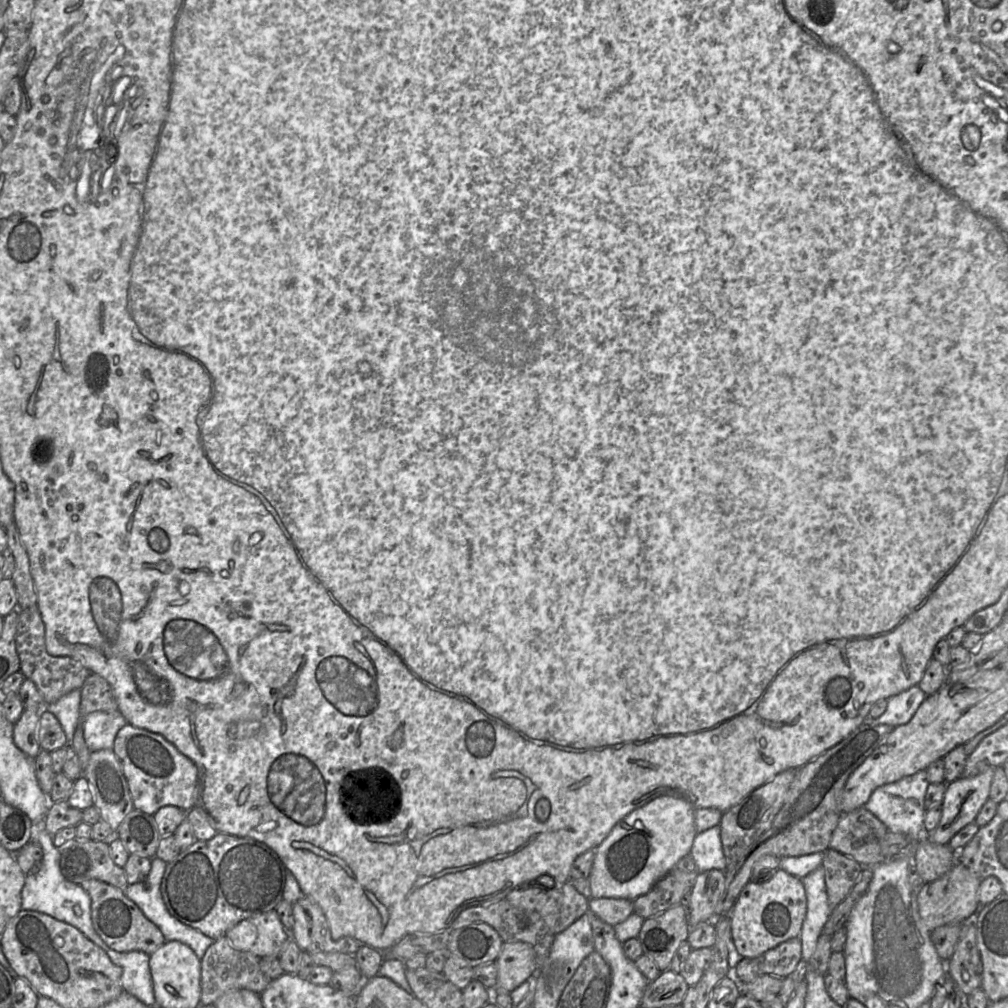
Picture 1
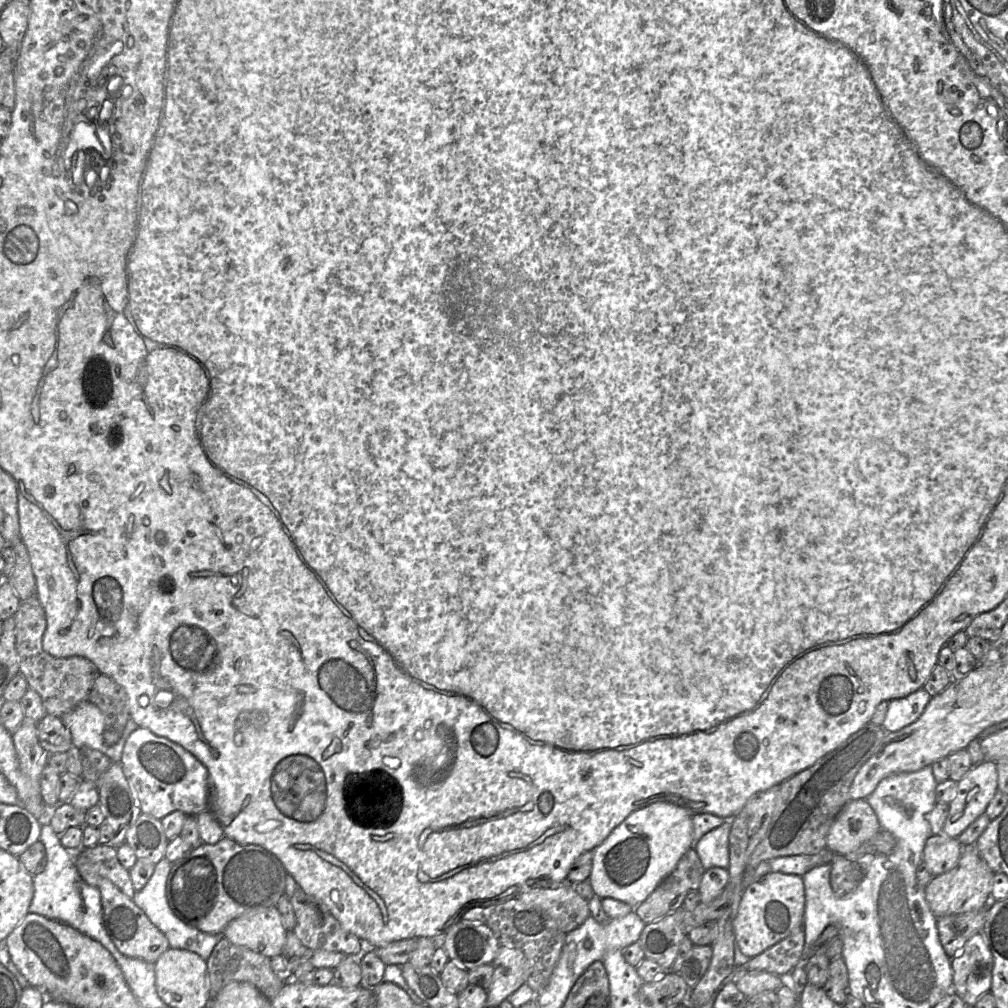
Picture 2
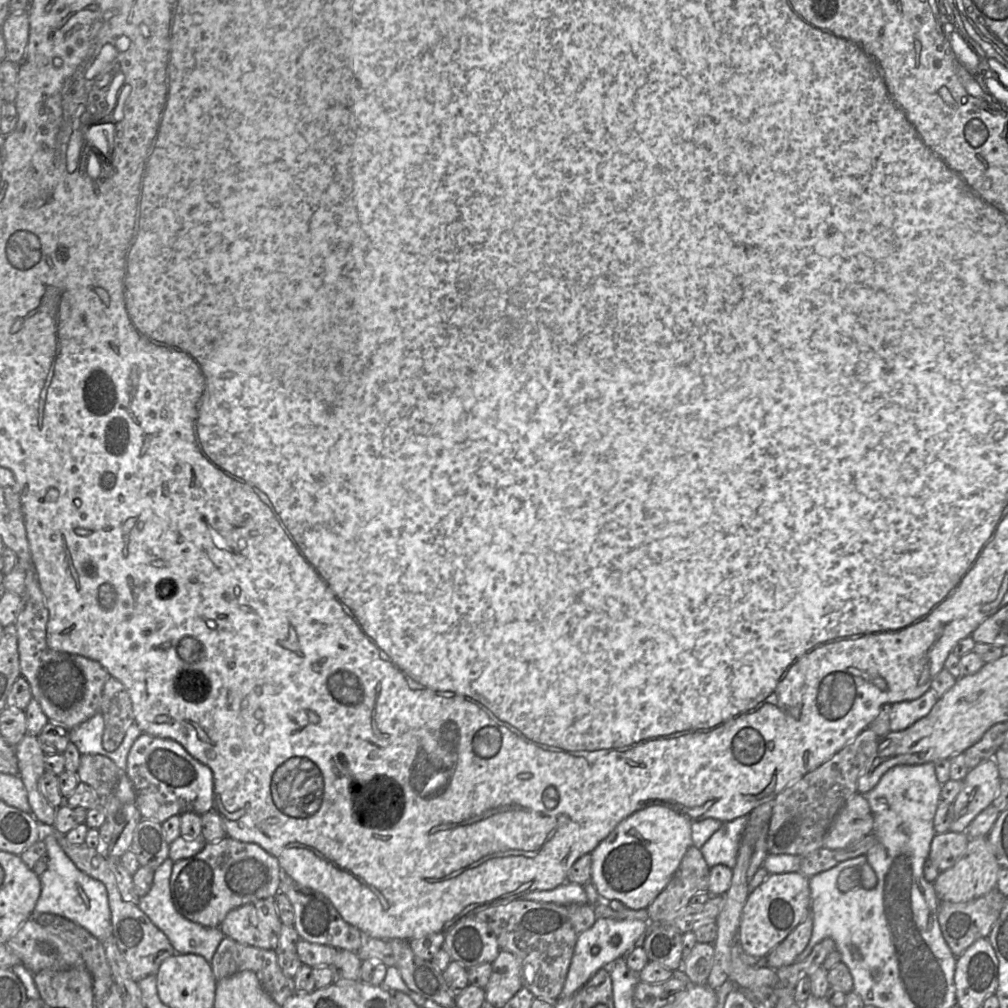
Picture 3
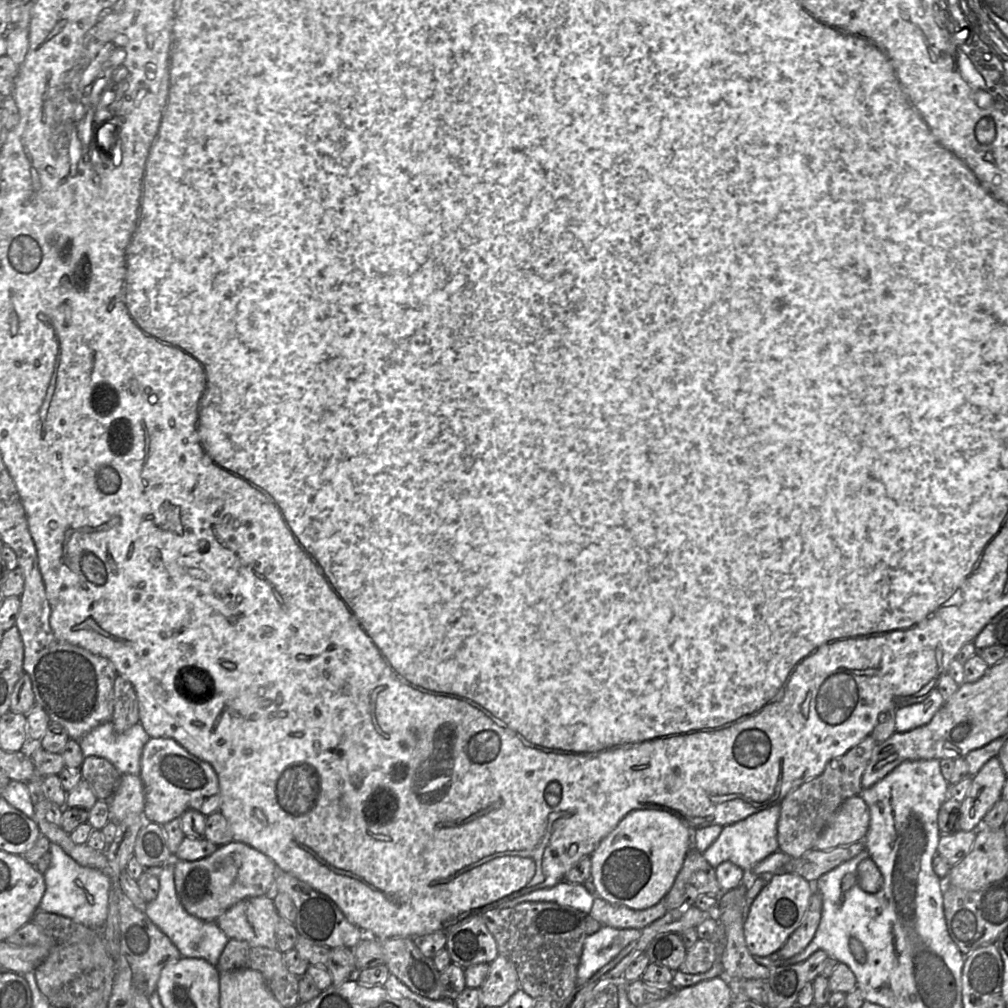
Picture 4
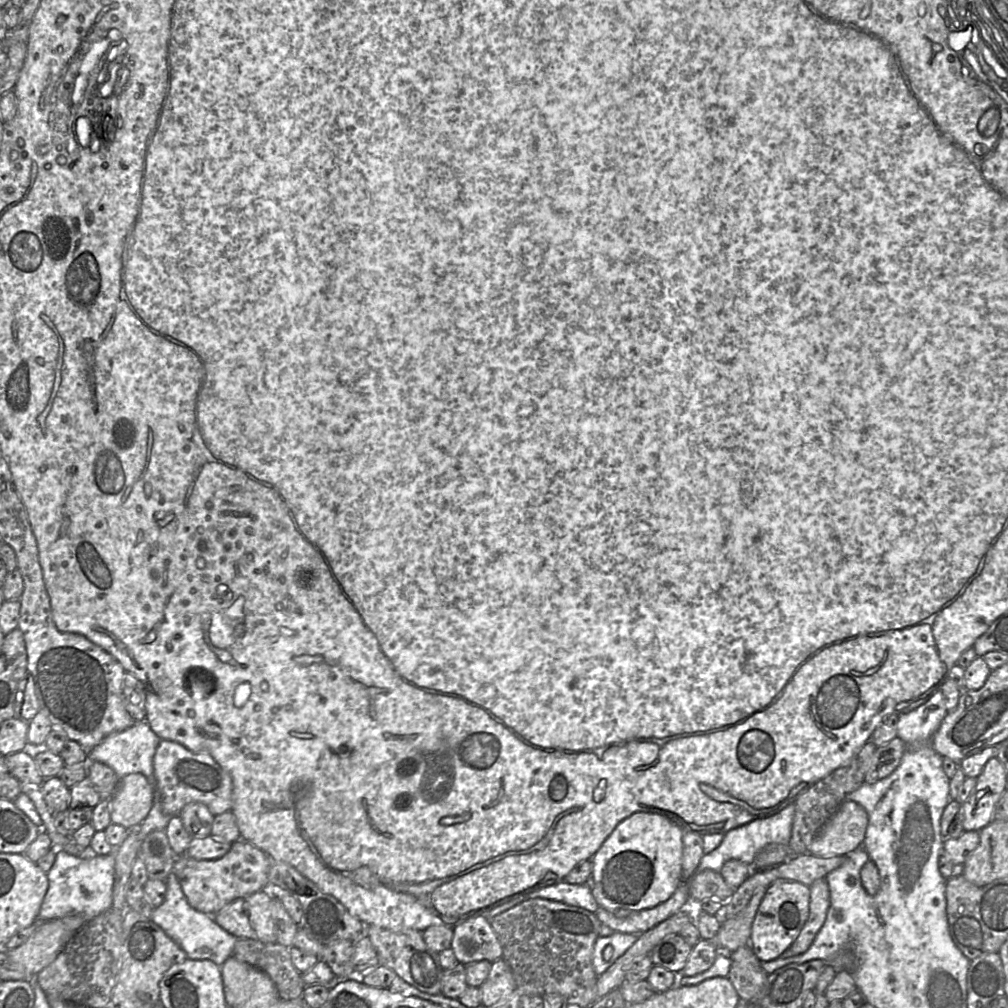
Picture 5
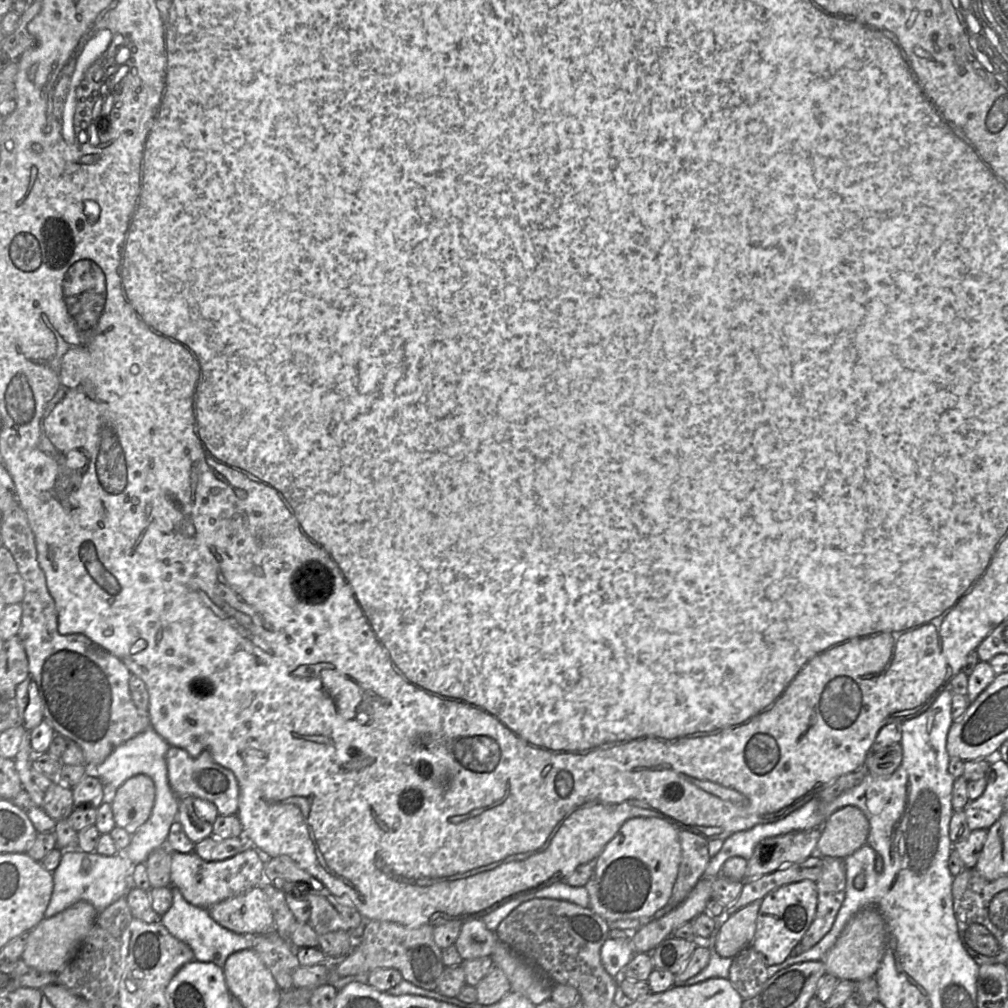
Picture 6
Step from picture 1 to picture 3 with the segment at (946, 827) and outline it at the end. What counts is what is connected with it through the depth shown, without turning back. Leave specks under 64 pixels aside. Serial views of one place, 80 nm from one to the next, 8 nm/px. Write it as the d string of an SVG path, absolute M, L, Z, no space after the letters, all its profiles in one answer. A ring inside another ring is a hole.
M988 759L969 770L963 780L963 788L953 805L950 832L965 832L984 809L991 806L996 798L1002 780L994 759Z

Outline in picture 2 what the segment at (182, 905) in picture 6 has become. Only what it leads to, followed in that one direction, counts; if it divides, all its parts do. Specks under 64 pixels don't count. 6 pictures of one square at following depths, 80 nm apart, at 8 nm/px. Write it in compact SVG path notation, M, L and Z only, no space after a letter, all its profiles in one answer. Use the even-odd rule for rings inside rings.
M163 858L155 865L153 875L146 886L135 893L132 900L140 907L151 922L160 929L169 941L171 948L196 952L205 961L211 955L222 934L210 934L190 926L180 920L170 909L166 896L166 883L171 870L171 862Z

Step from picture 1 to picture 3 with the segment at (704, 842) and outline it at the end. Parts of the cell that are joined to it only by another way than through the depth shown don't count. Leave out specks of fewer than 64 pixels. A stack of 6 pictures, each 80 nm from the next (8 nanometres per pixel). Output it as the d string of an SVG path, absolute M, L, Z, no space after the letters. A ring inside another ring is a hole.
M747 816L722 823L722 826L700 848L710 868L718 864L734 868L741 835L746 824Z

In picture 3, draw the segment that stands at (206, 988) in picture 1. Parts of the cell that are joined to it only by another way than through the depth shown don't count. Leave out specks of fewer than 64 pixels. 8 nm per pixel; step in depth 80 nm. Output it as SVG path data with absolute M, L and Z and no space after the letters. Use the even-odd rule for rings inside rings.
M224 937L217 948L210 965L216 981L241 971L253 971L266 992L277 1004L282 1006L284 1002L297 991L294 979L287 977L282 972L277 961L277 955L278 953L276 950L253 947L239 943L232 938Z

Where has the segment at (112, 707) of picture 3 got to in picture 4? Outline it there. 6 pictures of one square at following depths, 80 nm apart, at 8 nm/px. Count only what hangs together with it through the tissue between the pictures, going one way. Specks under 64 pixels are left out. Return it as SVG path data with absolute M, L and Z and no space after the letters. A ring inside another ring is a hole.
M117 675L113 686L111 722L117 733L123 733L139 722L136 691L130 681L120 675Z

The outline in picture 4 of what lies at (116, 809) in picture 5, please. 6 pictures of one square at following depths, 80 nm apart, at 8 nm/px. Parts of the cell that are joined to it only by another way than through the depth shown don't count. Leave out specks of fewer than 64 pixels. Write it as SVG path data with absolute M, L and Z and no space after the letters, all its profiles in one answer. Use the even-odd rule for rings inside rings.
M123 774L109 799L109 819L120 823L127 817L143 815L144 785L139 775Z

